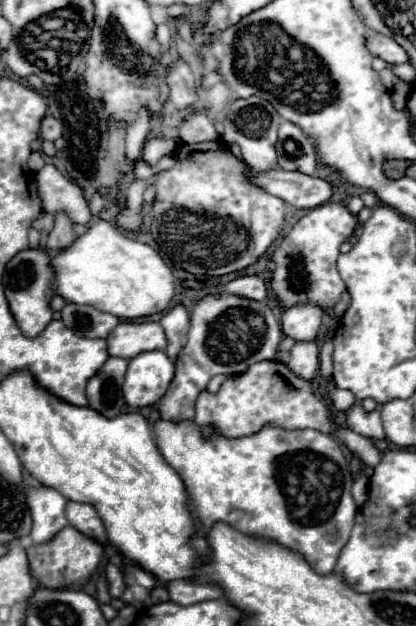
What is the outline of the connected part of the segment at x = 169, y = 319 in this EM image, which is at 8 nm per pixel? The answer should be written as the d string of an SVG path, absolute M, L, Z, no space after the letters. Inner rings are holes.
M176 305L172 307L168 313L164 313L164 317L160 319L160 325L164 327L164 333L166 333L166 341L168 341L168 347L164 349L166 355L176 361L178 359L178 353L182 351L182 347L186 345L186 335L188 335L188 323L190 323L190 317L186 313L186 309L182 305Z

